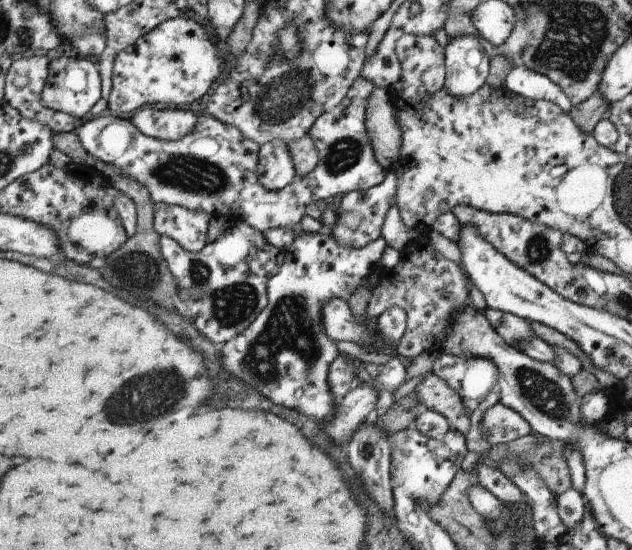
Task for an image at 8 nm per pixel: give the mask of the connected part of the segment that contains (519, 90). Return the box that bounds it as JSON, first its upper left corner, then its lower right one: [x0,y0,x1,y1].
[503,65,572,113]

